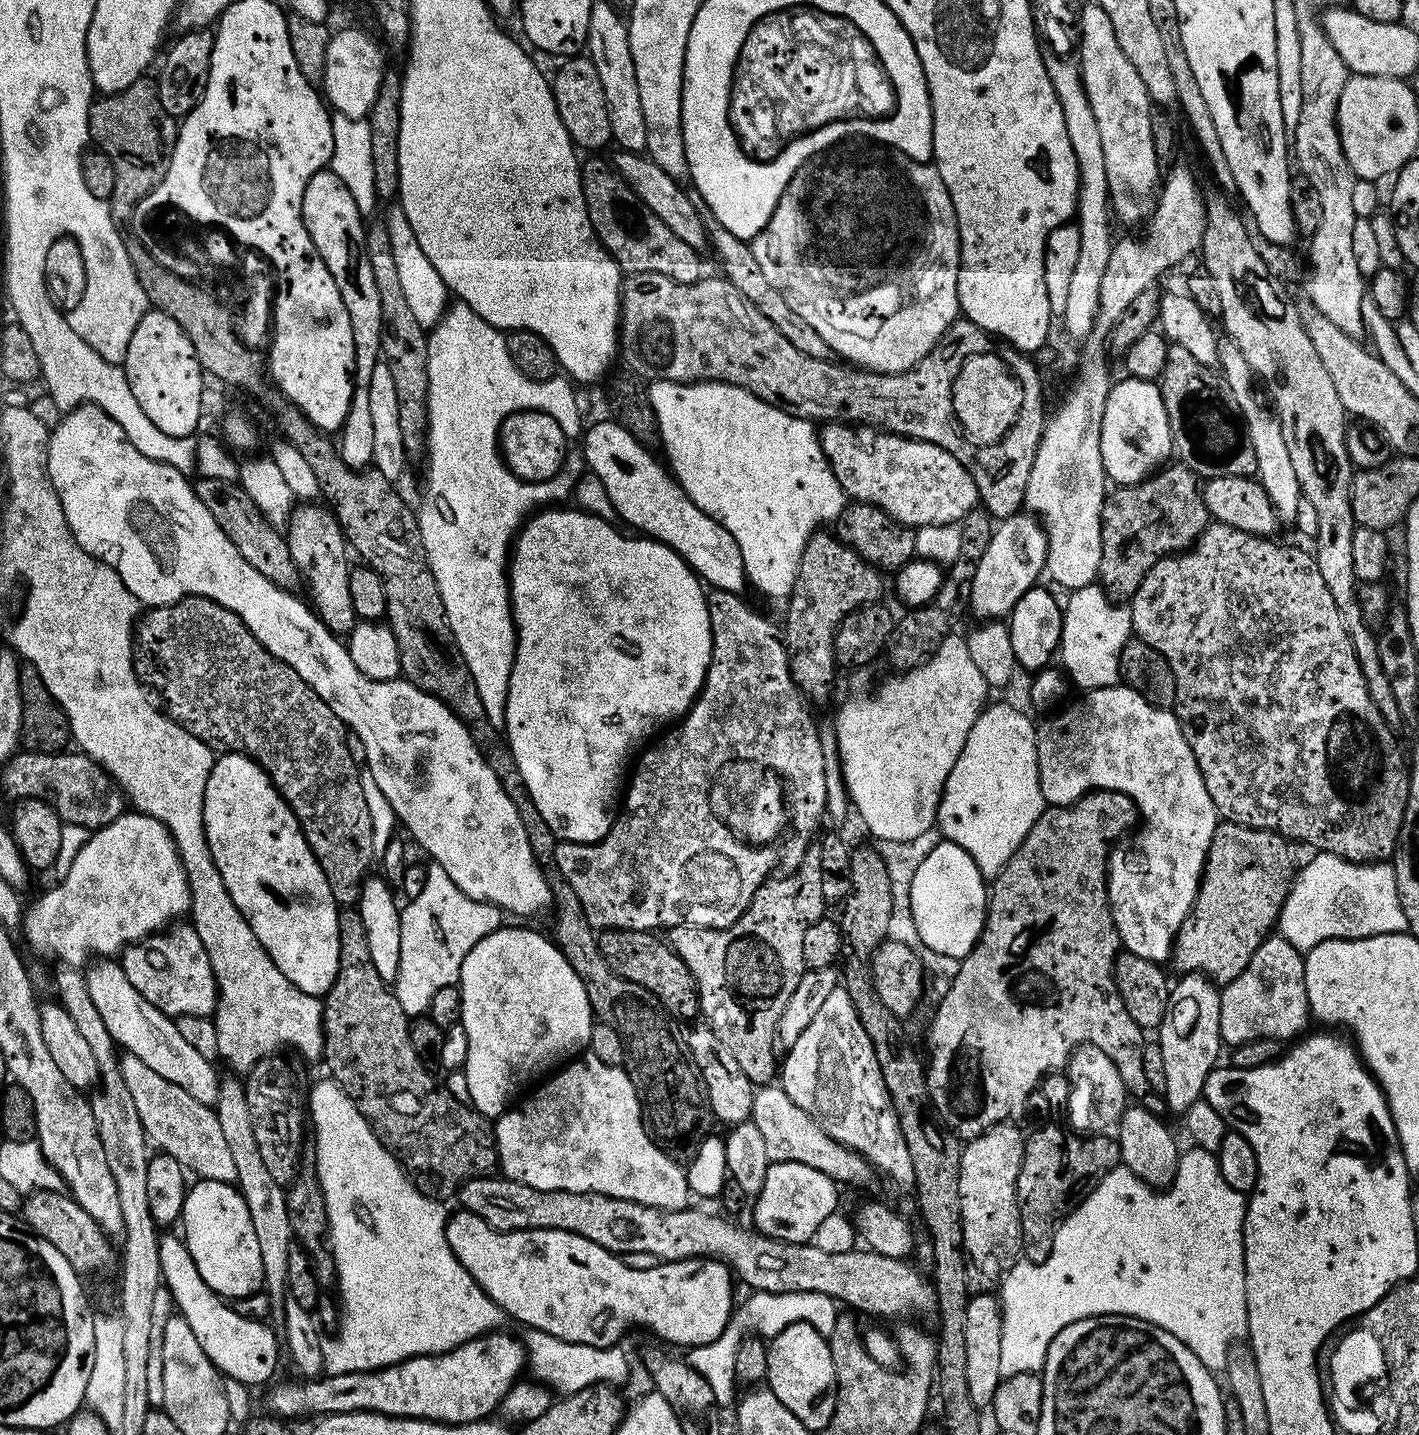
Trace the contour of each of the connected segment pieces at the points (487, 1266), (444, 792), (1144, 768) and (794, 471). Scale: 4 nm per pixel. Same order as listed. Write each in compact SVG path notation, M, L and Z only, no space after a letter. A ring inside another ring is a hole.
M463 1210L453 1211L449 1215L448 1225L446 1226L446 1242L450 1242L450 1250L454 1254L454 1258L458 1258L458 1262L462 1262L462 1266L466 1266L470 1278L474 1278L474 1282L478 1286L482 1286L484 1293L494 1303L499 1304L511 1319L513 1316L518 1323L525 1324L523 1326L525 1329L545 1332L554 1338L562 1338L566 1342L585 1344L595 1348L611 1348L621 1343L620 1339L623 1338L628 1324L637 1324L638 1327L653 1332L657 1336L655 1339L660 1342L666 1342L664 1340L670 1339L671 1336L681 1336L684 1340L692 1340L688 1342L700 1342L709 1334L721 1332L727 1326L734 1312L734 1304L732 1308L732 1280L734 1284L734 1276L728 1265L723 1264L720 1260L695 1256L693 1260L661 1262L658 1266L654 1266L654 1270L630 1270L626 1266L626 1262L617 1253L598 1246L598 1242L590 1242L590 1238L582 1238L578 1234L566 1230L542 1230L541 1228L522 1230L521 1232L500 1232L497 1228L492 1228L486 1222L482 1222L482 1218L478 1218L472 1212ZM704 1280L713 1280L716 1283L716 1292L704 1288Z
M80 404L72 411L63 413L60 424L51 429L48 474L54 490L57 491L58 498L61 500L66 522L69 523L69 528L73 532L78 546L86 554L90 554L96 560L102 561L106 566L115 570L118 578L122 578L122 582L126 582L126 590L130 590L130 594L134 594L134 598L140 601L141 605L148 608L161 608L167 604L178 602L187 596L210 598L226 610L238 614L238 618L242 618L242 622L248 627L250 634L254 634L254 638L258 638L258 642L262 642L262 646L266 650L270 650L270 654L274 654L274 658L290 665L294 674L298 674L298 678L302 678L302 682L306 682L312 687L314 694L318 694L318 698L322 698L322 702L326 702L326 706L330 706L330 710L334 710L334 714L338 714L338 718L344 723L349 733L357 736L362 742L364 747L363 763L366 765L367 772L374 778L374 782L378 782L378 790L382 790L382 794L386 794L386 802L390 812L393 812L404 823L405 830L420 843L421 850L429 856L427 859L438 866L442 866L442 870L446 870L446 874L450 874L450 882L454 882L454 886L458 886L458 890L462 890L464 894L475 900L485 900L487 904L495 904L505 913L513 912L516 916L536 916L539 912L546 911L547 908L549 911L554 900L554 888L548 885L548 880L544 877L543 870L540 869L543 868L541 861L536 859L534 850L530 846L530 838L526 834L526 826L524 825L524 816L516 809L514 802L506 794L506 790L502 790L502 782L498 782L494 770L490 770L490 766L484 760L483 752L474 742L467 726L438 698L434 698L428 692L423 692L422 689L414 686L408 680L403 678L394 680L366 678L358 670L358 666L354 666L354 658L350 658L347 643L337 633L330 631L305 601L304 605L298 597L292 596L296 594L293 594L289 589L279 588L274 582L270 582L270 578L258 574L258 570L254 570L254 566L250 566L250 562L246 562L246 558L242 558L242 554L238 552L238 547L234 546L233 542L230 542L230 538L223 533L222 526L218 526L214 516L210 514L210 510L195 496L193 481L185 473L174 470L174 466L169 464L154 462L154 458L146 458L146 454L141 454L128 441L126 430L122 430L122 426L118 426L118 422L114 422L114 418L110 418L110 414L106 414L106 410L102 410L93 404Z
M1127 686L1085 691L1080 697L1082 698L1077 704L1072 704L1069 708L1062 709L1057 716L1052 716L1049 720L1039 721L1036 724L1038 778L1042 786L1044 802L1048 806L1071 806L1077 800L1087 796L1089 792L1102 788L1126 794L1134 801L1136 811L1142 823L1127 838L1113 844L1112 851L1108 853L1108 905L1112 911L1114 926L1120 935L1121 945L1127 951L1138 954L1138 958L1150 958L1157 962L1164 962L1171 957L1172 946L1176 942L1178 930L1182 926L1184 919L1188 917L1188 912L1191 910L1192 903L1196 897L1196 891L1200 885L1200 875L1204 873L1204 859L1208 857L1208 847L1214 838L1214 830L1218 823L1218 813L1214 802L1210 798L1210 794L1206 790L1206 782L1202 782L1202 774L1198 770L1198 762L1194 762L1194 754L1182 734L1182 726L1175 711L1159 708L1150 702L1146 702L1146 698L1142 698L1142 694L1138 694Z
M654 380L647 385L650 406L654 410L654 418L657 419L657 430L659 432L659 443L664 446L664 452L668 455L666 459L670 471L675 476L677 482L682 486L684 493L691 498L694 506L710 518L714 518L738 542L738 550L742 550L742 562L748 575L749 585L757 588L764 596L769 596L772 600L787 601L788 595L792 592L792 587L796 581L796 571L800 565L800 555L804 549L804 543L812 537L813 532L821 526L831 525L842 514L846 503L846 497L834 470L828 464L826 454L820 445L818 428L813 421L803 420L797 416L791 416L789 412L783 412L780 408L775 408L772 404L767 404L764 400L758 399L750 390L739 388L733 384L723 384L717 380L703 380L701 384L679 384L669 380Z

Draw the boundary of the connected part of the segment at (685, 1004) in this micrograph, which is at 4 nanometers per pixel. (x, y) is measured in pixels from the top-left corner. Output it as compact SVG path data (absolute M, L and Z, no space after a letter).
M609 928L599 933L600 953L602 958L622 978L630 982L638 982L638 986L646 986L658 998L664 1011L673 1018L688 1020L692 1015L700 1012L700 995L696 989L694 978L678 958L678 954L668 945L667 939L660 940L655 931L630 930L629 928Z

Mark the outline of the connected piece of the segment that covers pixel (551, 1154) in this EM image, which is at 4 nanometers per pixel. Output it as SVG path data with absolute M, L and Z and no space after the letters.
M585 1051L579 1058L565 1063L559 1071L549 1075L547 1079L543 1081L545 1084L542 1085L537 1092L530 1093L520 1105L517 1103L515 1106L505 1110L502 1115L495 1117L494 1131L496 1133L496 1158L499 1171L503 1173L507 1179L517 1180L526 1186L534 1186L538 1190L597 1192L598 1194L613 1196L614 1198L633 1200L639 1204L654 1206L655 1208L661 1208L667 1212L689 1207L690 1193L685 1169L681 1167L677 1161L672 1160L665 1154L663 1150L656 1145L656 1141L652 1139L649 1129L646 1127L645 1117L642 1115L642 1100L638 1095L637 1085L634 1083L633 1077L631 1075L628 1077L624 1071L625 1069L623 1067L615 1068L614 1066L606 1066L606 1062L601 1062L592 1052Z

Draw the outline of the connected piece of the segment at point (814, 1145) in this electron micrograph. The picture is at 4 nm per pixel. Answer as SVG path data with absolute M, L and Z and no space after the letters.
M760 1086L752 1094L752 1114L750 1123L758 1126L766 1146L766 1154L773 1164L798 1162L822 1170L822 1174L841 1185L864 1180L870 1173L870 1165L859 1152L840 1144L822 1130L822 1126L806 1110L794 1106L790 1098L779 1086Z

